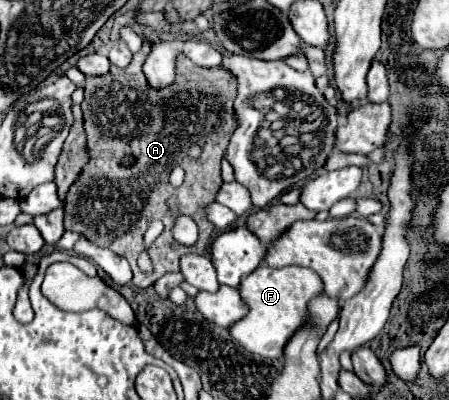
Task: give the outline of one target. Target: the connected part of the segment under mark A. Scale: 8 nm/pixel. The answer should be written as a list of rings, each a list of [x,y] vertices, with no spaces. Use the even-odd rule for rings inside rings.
[[[145,40],[141,50],[137,54],[133,54],[133,60],[127,68],[117,68],[113,66],[109,74],[105,76],[95,76],[95,78],[85,78],[85,98],[81,102],[81,110],[83,110],[83,120],[85,120],[85,128],[87,128],[87,148],[89,148],[89,162],[87,166],[83,166],[79,178],[71,184],[71,190],[67,192],[65,198],[65,230],[77,232],[81,236],[85,236],[89,242],[109,248],[115,254],[127,258],[127,262],[133,268],[133,284],[139,288],[147,288],[151,284],[155,284],[157,278],[161,278],[165,272],[175,272],[179,270],[179,256],[185,254],[187,250],[191,252],[207,252],[207,244],[215,234],[213,224],[207,222],[203,206],[211,204],[215,200],[215,194],[221,186],[221,158],[227,150],[229,138],[235,130],[235,118],[233,118],[233,100],[235,100],[235,80],[231,78],[231,74],[227,70],[223,70],[221,66],[217,68],[199,68],[195,66],[187,56],[179,54],[177,56],[177,76],[175,82],[171,86],[165,88],[151,88],[145,74],[143,74],[143,62],[147,60],[147,56],[153,50],[153,42]],[[191,144],[199,144],[203,146],[203,154],[197,160],[189,160],[185,156],[185,150]],[[123,154],[135,154],[135,164],[125,168],[119,164],[119,158]],[[173,166],[181,166],[185,170],[185,180],[179,188],[169,186],[167,176],[171,172]],[[169,196],[177,196],[177,208],[171,210],[167,206]],[[177,214],[189,214],[197,226],[199,226],[199,240],[195,246],[187,248],[181,244],[175,244],[171,240],[171,226]],[[153,220],[161,220],[165,224],[163,234],[153,242],[153,246],[149,248],[151,252],[151,262],[153,262],[153,272],[145,274],[141,272],[141,268],[137,266],[137,258],[143,250],[147,250],[143,246],[143,234],[149,226],[149,222]]]

